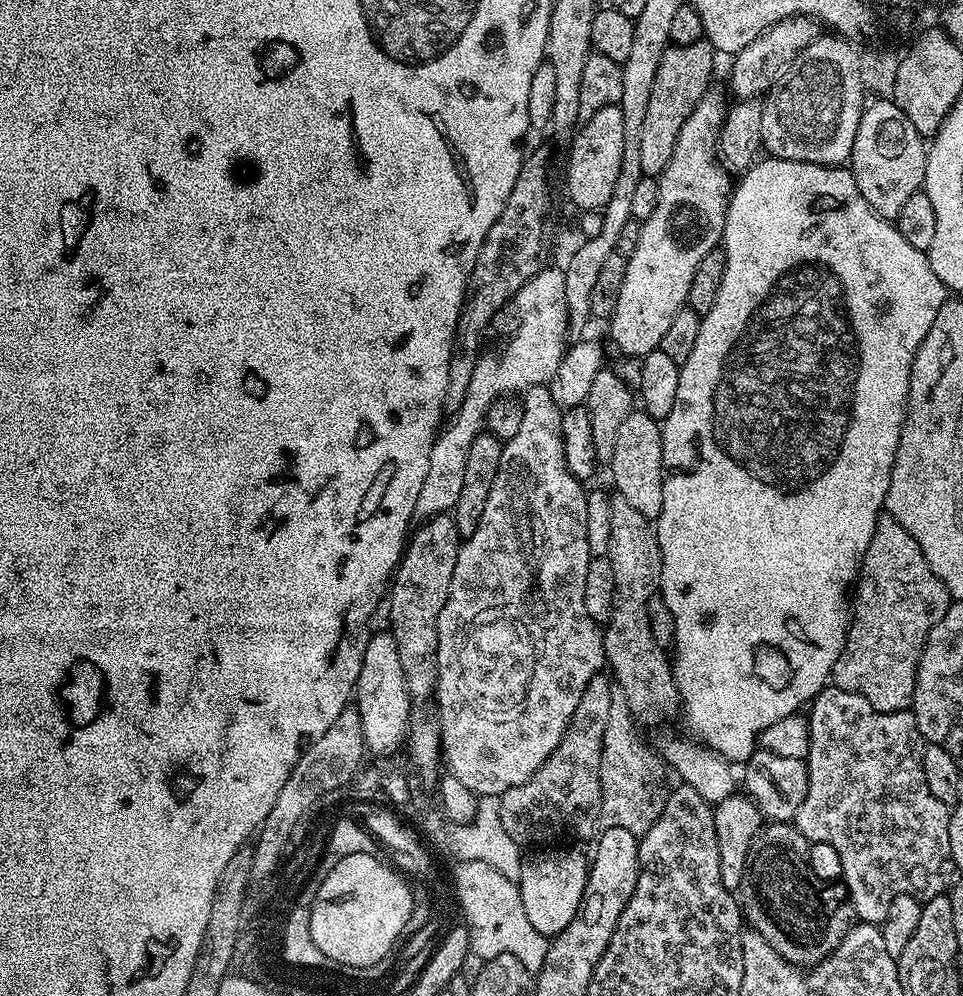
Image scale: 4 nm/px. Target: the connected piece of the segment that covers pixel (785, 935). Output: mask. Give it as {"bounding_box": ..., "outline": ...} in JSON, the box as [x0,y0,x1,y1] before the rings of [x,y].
{"bounding_box":[738,822,856,970],"outline":[[[768,822],[760,829],[748,851],[746,870],[742,874],[742,882],[738,889],[738,899],[742,916],[750,923],[751,931],[762,934],[770,946],[786,962],[795,964],[805,970],[813,964],[820,964],[840,945],[842,938],[852,929],[856,920],[856,912],[848,899],[848,888],[843,882],[833,882],[818,878],[808,865],[808,845],[810,841],[796,829],[792,822]]]}

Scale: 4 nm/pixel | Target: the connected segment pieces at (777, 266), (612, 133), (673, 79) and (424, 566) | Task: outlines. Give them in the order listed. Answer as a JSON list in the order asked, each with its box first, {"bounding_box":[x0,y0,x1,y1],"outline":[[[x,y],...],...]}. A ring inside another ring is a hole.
[{"bounding_box":[654,156,942,762],"outline":[[[768,156],[757,159],[752,167],[739,177],[739,180],[733,187],[724,223],[722,247],[726,258],[726,274],[722,274],[722,286],[718,286],[718,298],[714,298],[714,306],[710,306],[710,310],[701,319],[698,339],[694,342],[694,350],[690,350],[690,358],[686,358],[686,362],[680,365],[678,398],[674,398],[674,410],[670,410],[670,414],[662,422],[664,489],[662,490],[662,514],[654,522],[662,558],[658,592],[663,596],[666,606],[670,606],[670,614],[676,616],[676,642],[671,666],[672,676],[676,680],[676,689],[680,692],[682,716],[684,712],[689,726],[692,727],[691,735],[695,739],[702,744],[707,744],[716,752],[721,752],[729,762],[737,762],[736,760],[747,762],[753,752],[757,751],[760,734],[766,730],[766,726],[774,726],[774,722],[778,722],[781,718],[797,715],[805,706],[811,705],[812,699],[829,683],[834,662],[838,662],[838,654],[842,654],[848,637],[850,589],[858,575],[860,559],[866,554],[866,546],[870,546],[870,538],[874,534],[876,520],[882,515],[884,499],[890,490],[890,478],[900,441],[900,431],[904,425],[904,414],[908,410],[912,363],[918,346],[922,346],[924,333],[930,330],[930,326],[934,326],[934,318],[938,318],[938,310],[942,303],[941,282],[932,275],[932,267],[925,253],[916,252],[914,246],[910,246],[906,238],[900,236],[893,221],[883,220],[866,202],[866,198],[862,198],[862,190],[858,190],[858,182],[854,182],[851,167],[794,162],[786,158]]]},{"bounding_box":[568,104,622,212],"outline":[[[611,104],[598,110],[598,114],[579,125],[571,140],[572,149],[568,152],[568,196],[577,204],[580,212],[603,210],[610,202],[610,194],[614,194],[614,181],[618,178],[618,169],[622,167],[620,105]]]},{"bounding_box":[638,40,718,177],"outline":[[[708,40],[690,42],[690,46],[672,44],[662,54],[662,62],[658,62],[658,75],[654,78],[654,90],[650,90],[650,106],[646,109],[646,123],[642,126],[642,147],[638,150],[638,158],[642,162],[642,170],[646,176],[659,177],[670,162],[670,154],[674,154],[674,146],[678,142],[678,134],[682,130],[682,122],[690,118],[690,110],[709,91],[712,80],[712,67],[718,59],[717,53]]]},{"bounding_box":[388,515,462,701],"outline":[[[451,515],[435,516],[423,521],[420,529],[411,533],[404,549],[404,555],[400,557],[396,565],[395,573],[390,581],[390,595],[388,600],[388,620],[390,631],[398,642],[398,658],[402,658],[404,677],[408,693],[413,701],[431,701],[436,690],[436,655],[438,654],[438,614],[442,614],[442,606],[446,606],[446,598],[450,594],[450,582],[454,578],[454,562],[458,562],[458,550],[462,538],[456,529],[456,523]]]}]

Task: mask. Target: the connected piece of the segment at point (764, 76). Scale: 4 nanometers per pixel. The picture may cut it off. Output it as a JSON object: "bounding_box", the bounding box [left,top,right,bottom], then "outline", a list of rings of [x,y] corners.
{"bounding_box":[728,16,818,100],"outline":[[[792,16],[789,20],[779,20],[770,26],[746,50],[735,53],[731,57],[732,73],[728,76],[728,84],[732,87],[733,97],[736,100],[754,100],[763,97],[778,79],[788,63],[808,46],[818,35],[817,21],[807,16]]]}

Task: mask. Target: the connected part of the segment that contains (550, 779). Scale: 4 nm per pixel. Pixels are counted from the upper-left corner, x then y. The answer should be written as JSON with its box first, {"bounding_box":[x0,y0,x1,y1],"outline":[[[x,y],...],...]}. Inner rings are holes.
{"bounding_box":[499,675,613,846],"outline":[[[607,675],[590,678],[554,754],[522,786],[514,786],[499,797],[502,826],[516,844],[568,846],[580,842],[576,840],[593,839],[600,820],[602,734],[606,734],[606,721],[610,719],[613,691],[613,681]]]}

